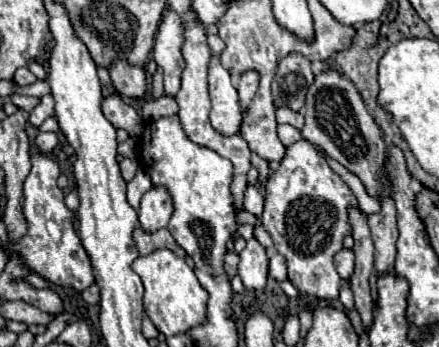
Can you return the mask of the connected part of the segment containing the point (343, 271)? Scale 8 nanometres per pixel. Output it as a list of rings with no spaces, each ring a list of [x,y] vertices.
[[[343,248],[341,252],[337,252],[335,266],[337,266],[337,272],[341,278],[349,278],[353,274],[353,262],[355,262],[355,256],[349,248]]]

